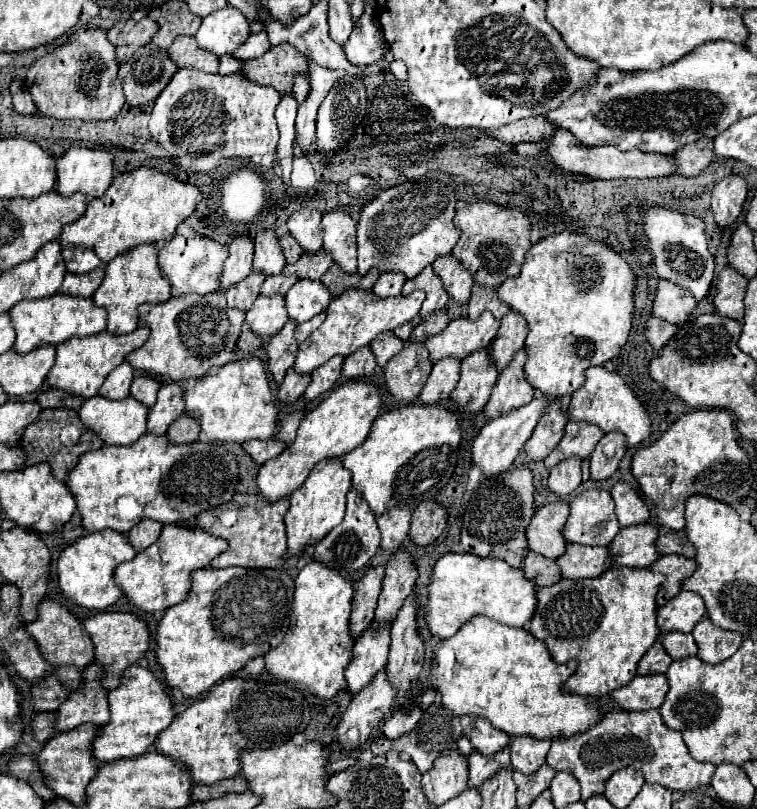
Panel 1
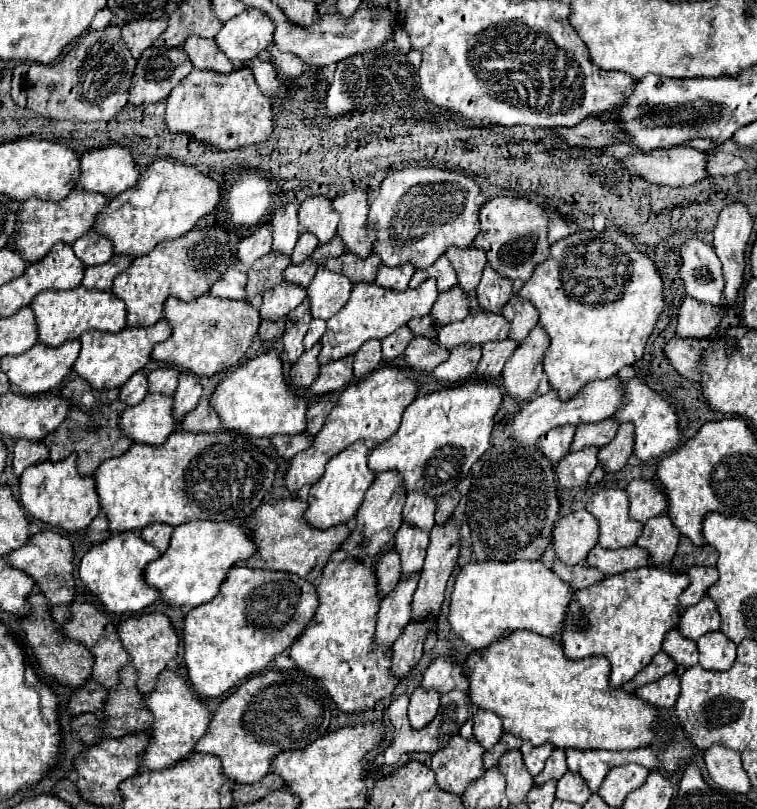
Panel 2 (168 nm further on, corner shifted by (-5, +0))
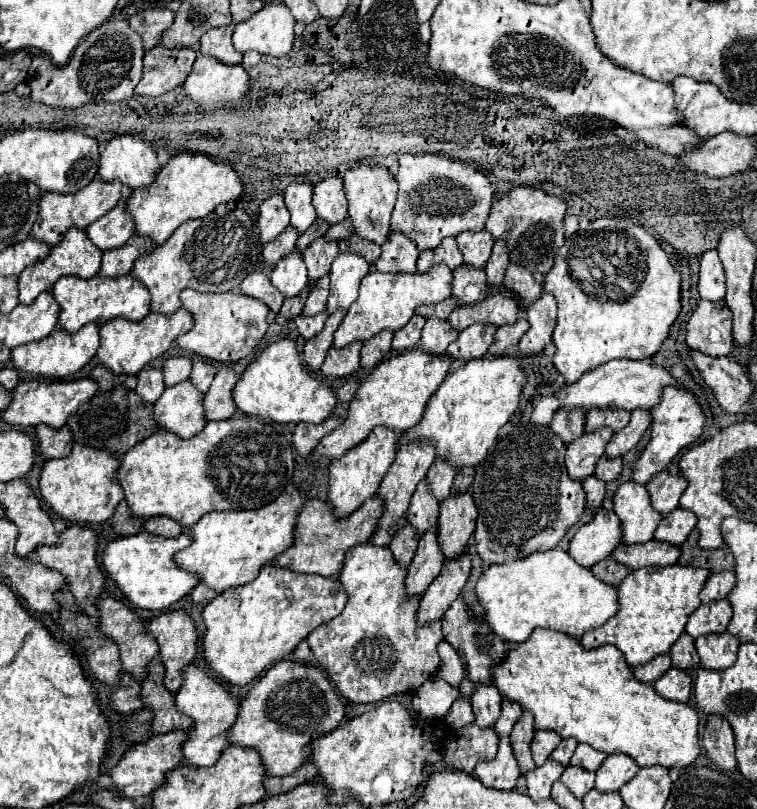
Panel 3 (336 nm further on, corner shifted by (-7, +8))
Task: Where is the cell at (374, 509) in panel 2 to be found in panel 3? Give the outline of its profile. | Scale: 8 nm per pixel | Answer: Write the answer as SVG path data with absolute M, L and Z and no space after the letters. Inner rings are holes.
M407 444L397 450L395 462L389 466L389 470L377 490L377 496L383 500L383 516L379 518L377 530L381 530L381 528L389 530L405 516L405 512L409 508L409 500L411 500L417 484L425 478L433 460L435 460L435 448L431 444Z

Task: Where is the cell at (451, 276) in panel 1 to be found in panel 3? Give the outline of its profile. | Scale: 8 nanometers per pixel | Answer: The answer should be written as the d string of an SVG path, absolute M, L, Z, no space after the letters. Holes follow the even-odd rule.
M481 230L481 232L461 232L459 236L455 236L455 240L459 244L459 250L463 254L465 264L483 270L485 264L487 264L487 258L491 256L491 248L493 248L491 234L487 234L485 230Z

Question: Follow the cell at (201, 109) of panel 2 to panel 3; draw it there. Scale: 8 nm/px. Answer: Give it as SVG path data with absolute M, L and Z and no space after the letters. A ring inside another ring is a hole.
M197 56L193 70L183 84L185 94L203 108L241 104L249 86L249 74L241 64L227 66L211 56Z

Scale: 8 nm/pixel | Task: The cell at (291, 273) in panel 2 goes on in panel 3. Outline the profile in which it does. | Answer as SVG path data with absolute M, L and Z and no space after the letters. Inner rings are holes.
M317 238L315 242L311 242L307 246L307 250L301 252L307 272L309 272L309 280L317 280L317 278L325 276L337 254L339 254L339 248L335 242L329 242L323 238Z

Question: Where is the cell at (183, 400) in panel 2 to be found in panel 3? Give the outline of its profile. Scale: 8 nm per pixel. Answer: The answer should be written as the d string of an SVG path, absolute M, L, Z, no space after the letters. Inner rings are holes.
M195 360L193 362L193 370L191 370L191 384L195 384L195 388L199 388L199 392L207 392L211 382L213 382L213 376L215 376L215 366L209 364L207 360Z

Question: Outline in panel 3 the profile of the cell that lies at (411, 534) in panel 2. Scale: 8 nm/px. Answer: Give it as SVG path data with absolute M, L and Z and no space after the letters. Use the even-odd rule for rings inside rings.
M425 482L417 484L417 490L411 498L411 506L407 510L407 522L417 528L419 536L423 536L423 532L429 532L439 516L439 504L437 500L431 496L429 488Z

